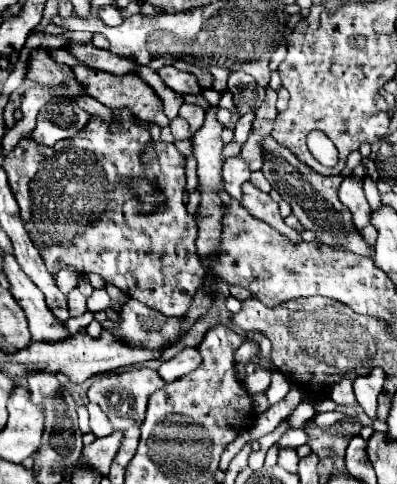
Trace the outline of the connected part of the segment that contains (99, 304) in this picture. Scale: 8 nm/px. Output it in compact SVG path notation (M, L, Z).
M94 290L94 292L92 292L92 296L88 298L88 310L90 310L90 312L108 310L108 308L112 308L112 310L118 310L118 308L120 308L124 302L126 302L126 300L122 300L120 304L112 304L110 296L106 294L106 290Z

